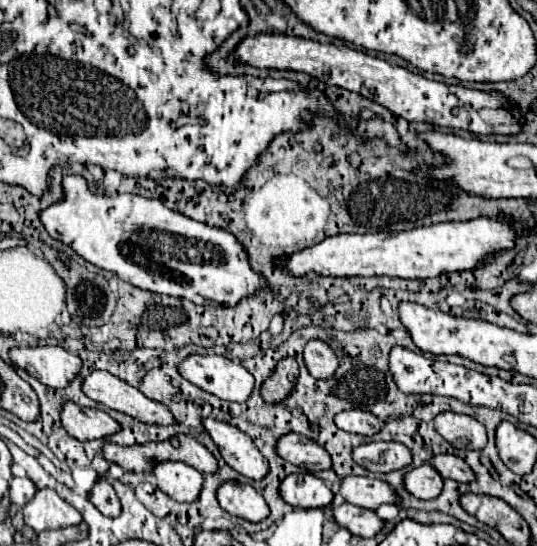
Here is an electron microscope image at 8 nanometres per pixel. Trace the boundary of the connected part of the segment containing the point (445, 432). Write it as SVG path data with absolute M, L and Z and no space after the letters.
M442 412L436 416L436 432L442 434L446 442L462 450L482 450L486 446L486 428L466 416L456 412Z

